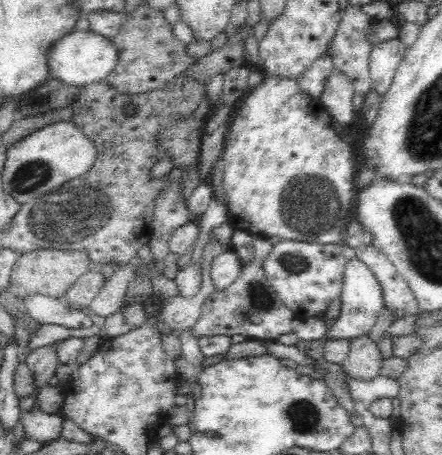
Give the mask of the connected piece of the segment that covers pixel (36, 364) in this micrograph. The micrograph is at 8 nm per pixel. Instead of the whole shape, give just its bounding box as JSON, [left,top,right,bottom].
[23,342,58,389]

